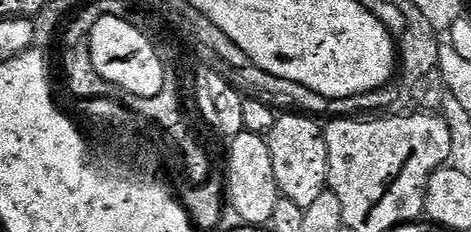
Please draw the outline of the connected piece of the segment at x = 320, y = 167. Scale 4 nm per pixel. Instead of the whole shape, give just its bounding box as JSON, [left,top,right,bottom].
[267,113,329,208]

